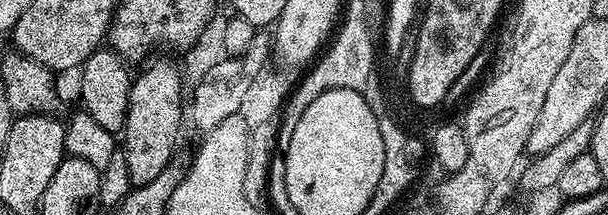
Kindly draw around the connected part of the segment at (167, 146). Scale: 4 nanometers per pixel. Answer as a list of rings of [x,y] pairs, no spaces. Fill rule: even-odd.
[[[164,57],[151,61],[143,66],[145,69],[140,74],[137,72],[132,78],[128,114],[122,130],[126,171],[131,184],[136,187],[148,185],[158,179],[165,167],[173,164],[172,152],[175,151],[176,140],[180,137],[180,117],[182,121],[179,67]]]

